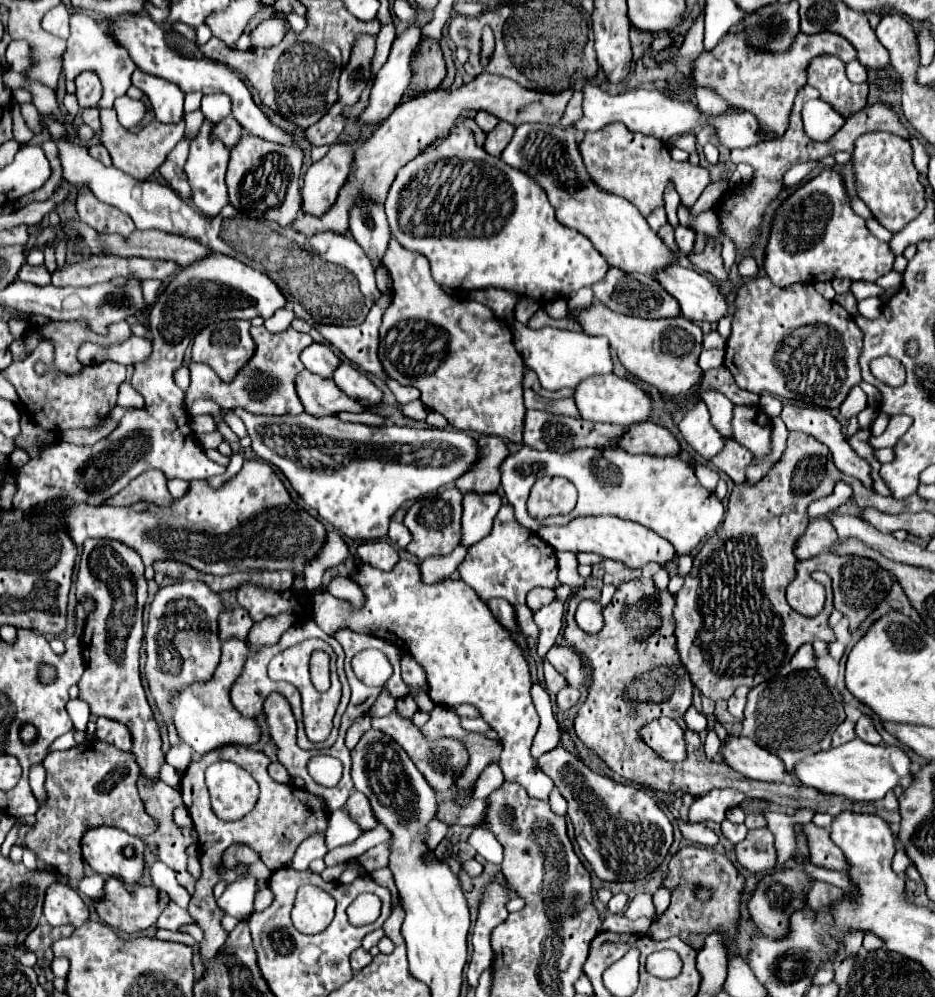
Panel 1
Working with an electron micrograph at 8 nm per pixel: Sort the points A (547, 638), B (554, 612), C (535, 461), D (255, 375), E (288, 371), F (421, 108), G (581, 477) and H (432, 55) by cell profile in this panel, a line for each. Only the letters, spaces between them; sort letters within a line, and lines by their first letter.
A B
C G
D E
F
H

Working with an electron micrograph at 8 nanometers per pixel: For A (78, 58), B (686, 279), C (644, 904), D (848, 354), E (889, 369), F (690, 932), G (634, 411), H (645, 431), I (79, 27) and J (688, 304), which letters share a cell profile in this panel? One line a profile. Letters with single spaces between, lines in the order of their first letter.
A I
B J
C
D
E
F
G
H

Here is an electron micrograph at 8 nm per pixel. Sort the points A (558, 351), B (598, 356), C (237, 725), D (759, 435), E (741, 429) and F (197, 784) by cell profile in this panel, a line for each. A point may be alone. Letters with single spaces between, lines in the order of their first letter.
A B
C
D E
F

